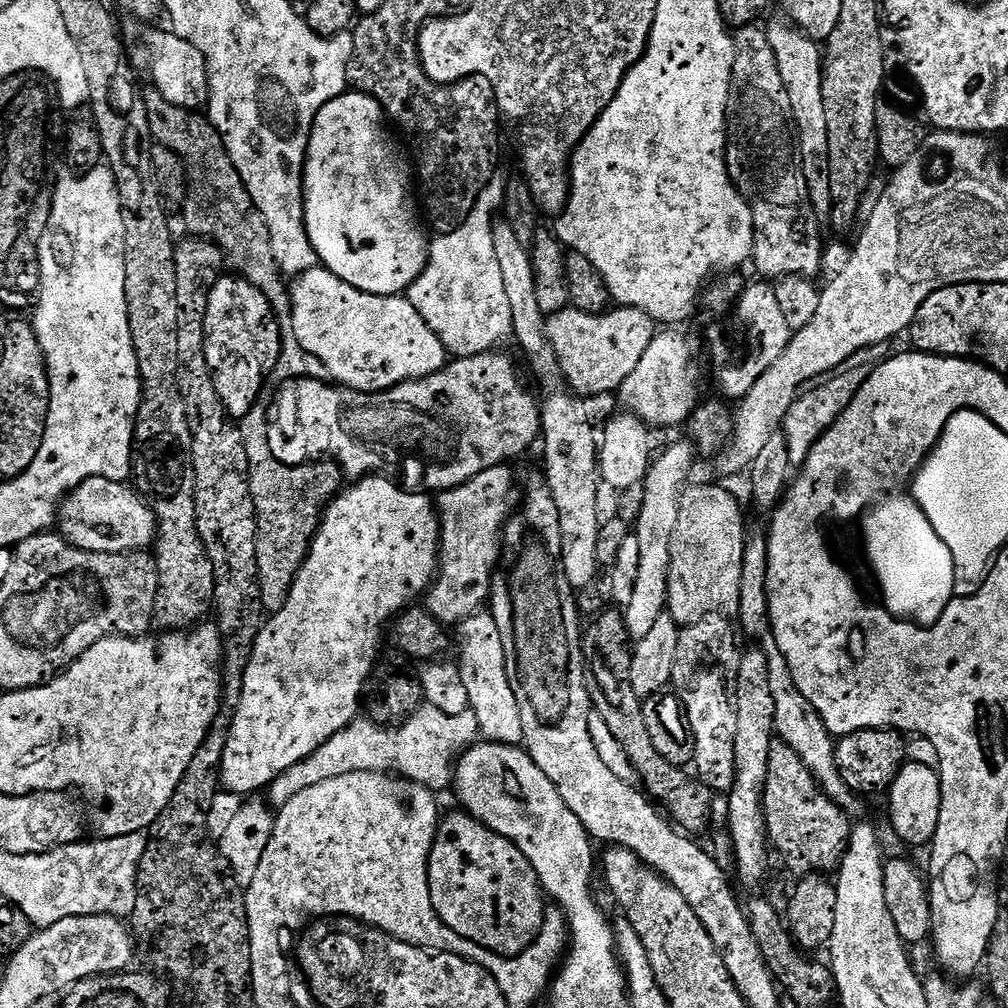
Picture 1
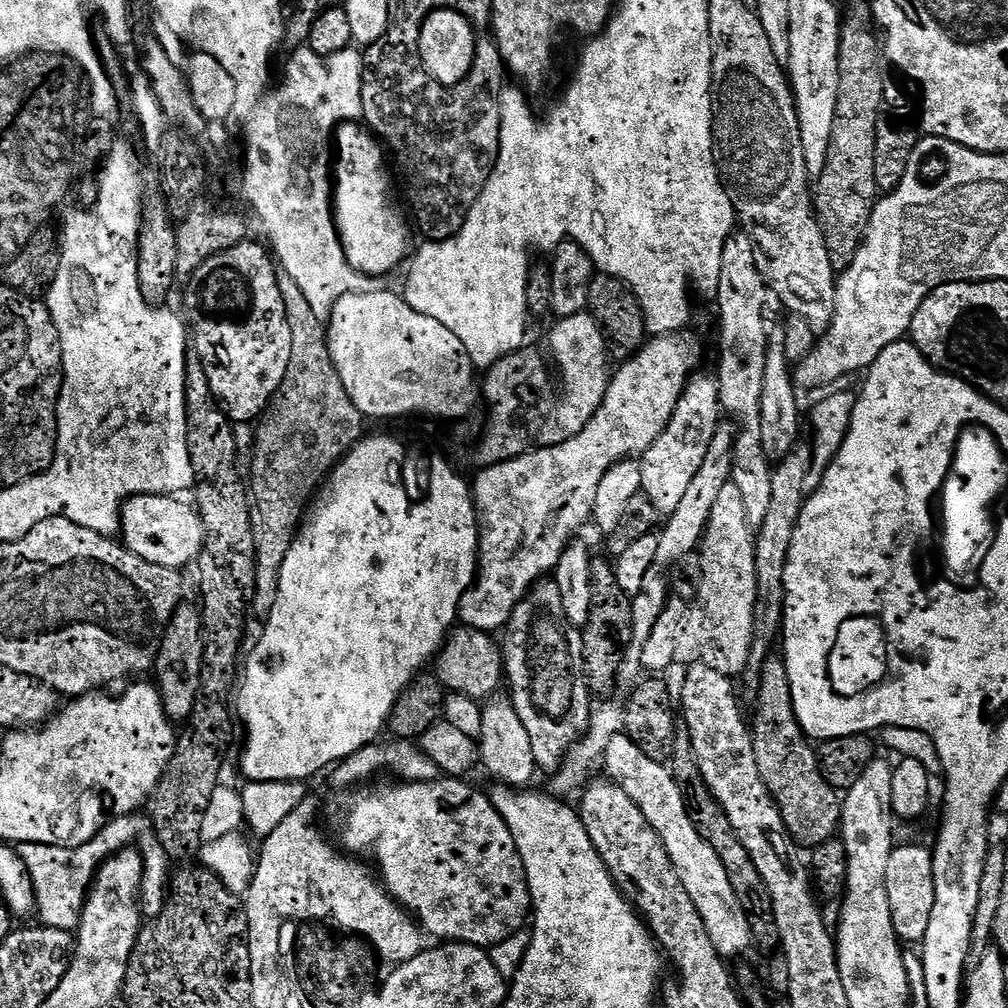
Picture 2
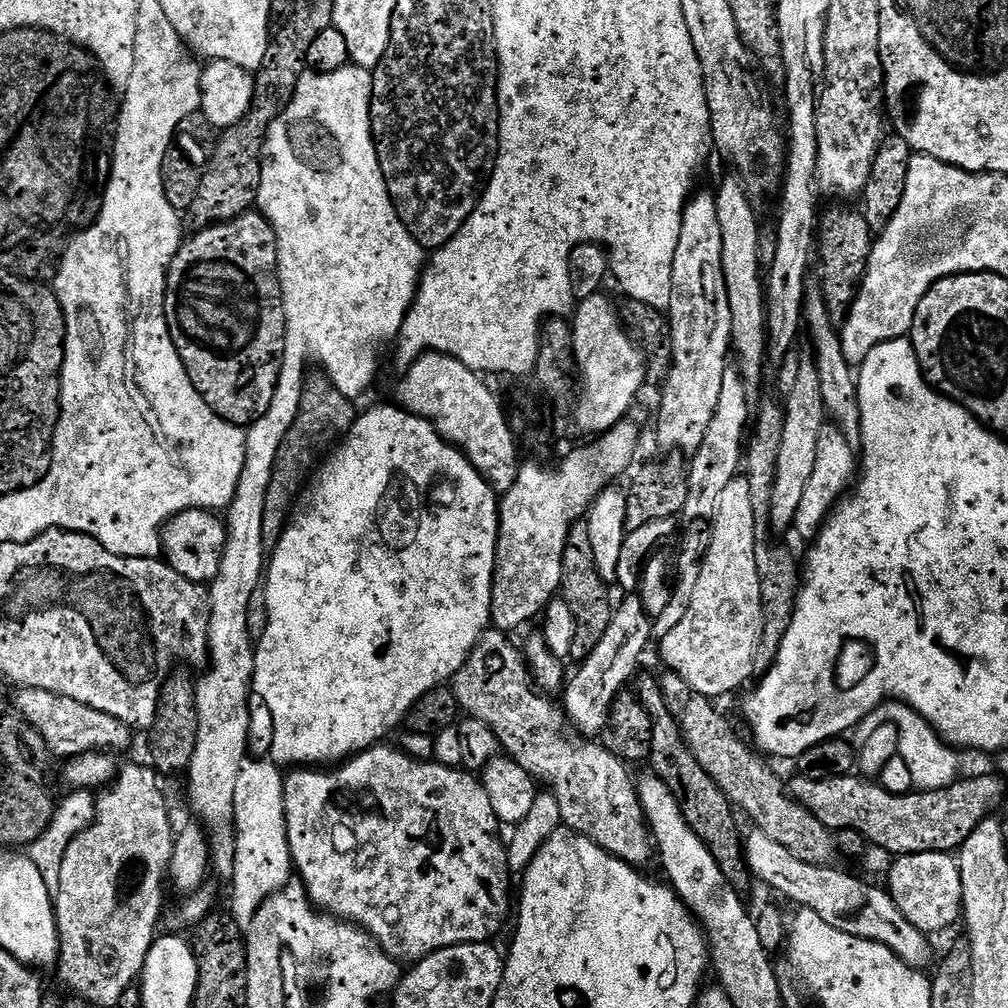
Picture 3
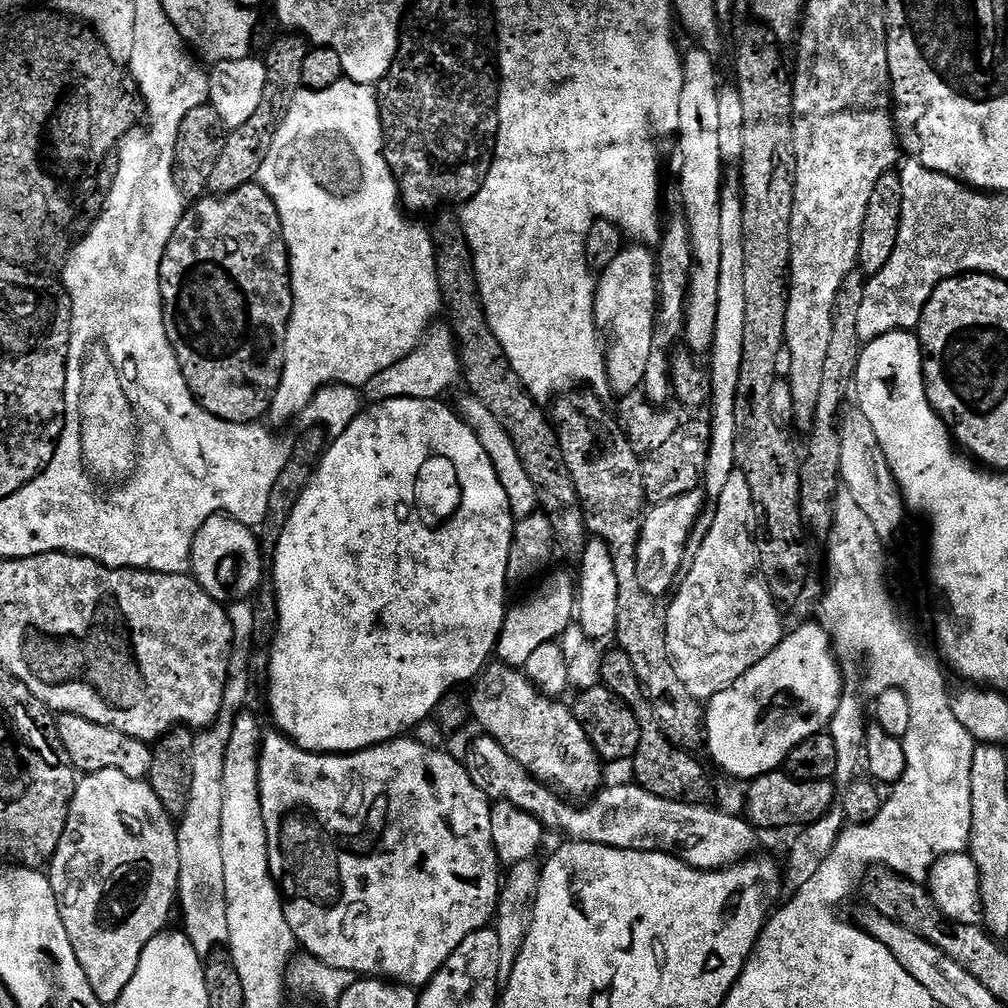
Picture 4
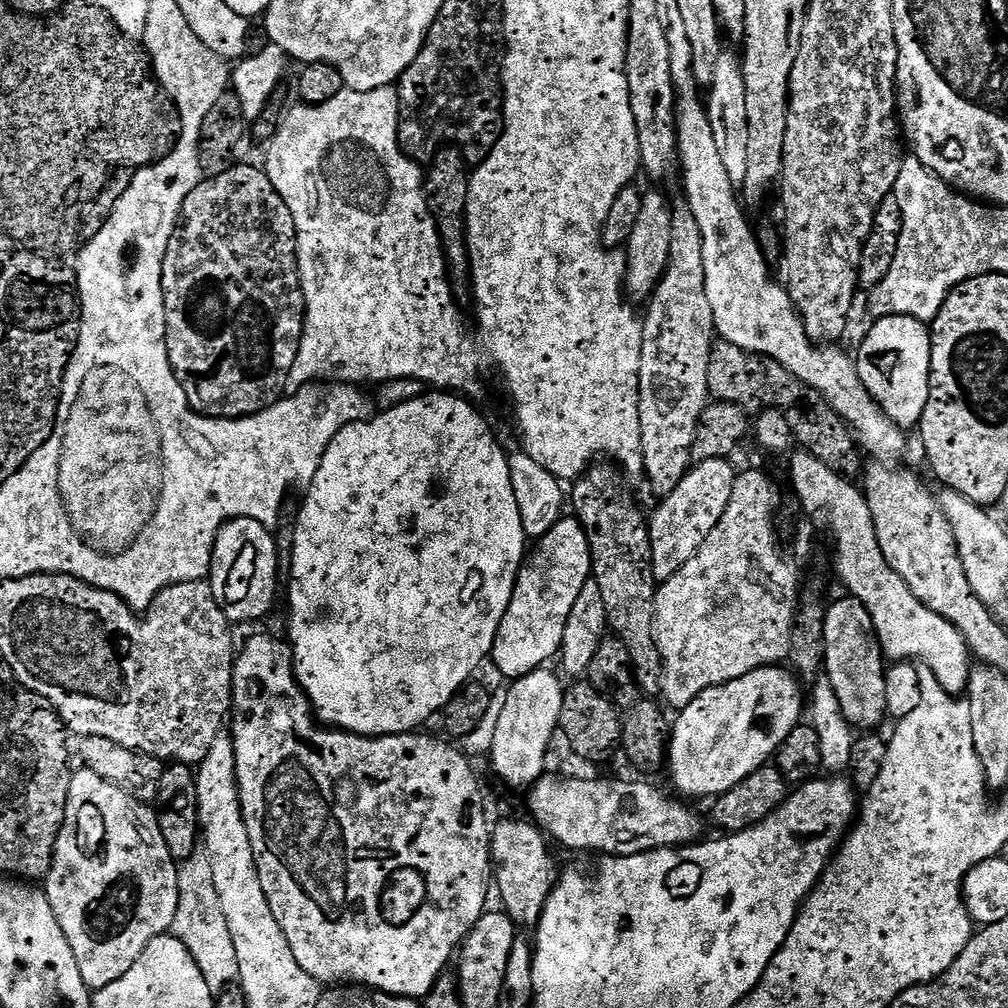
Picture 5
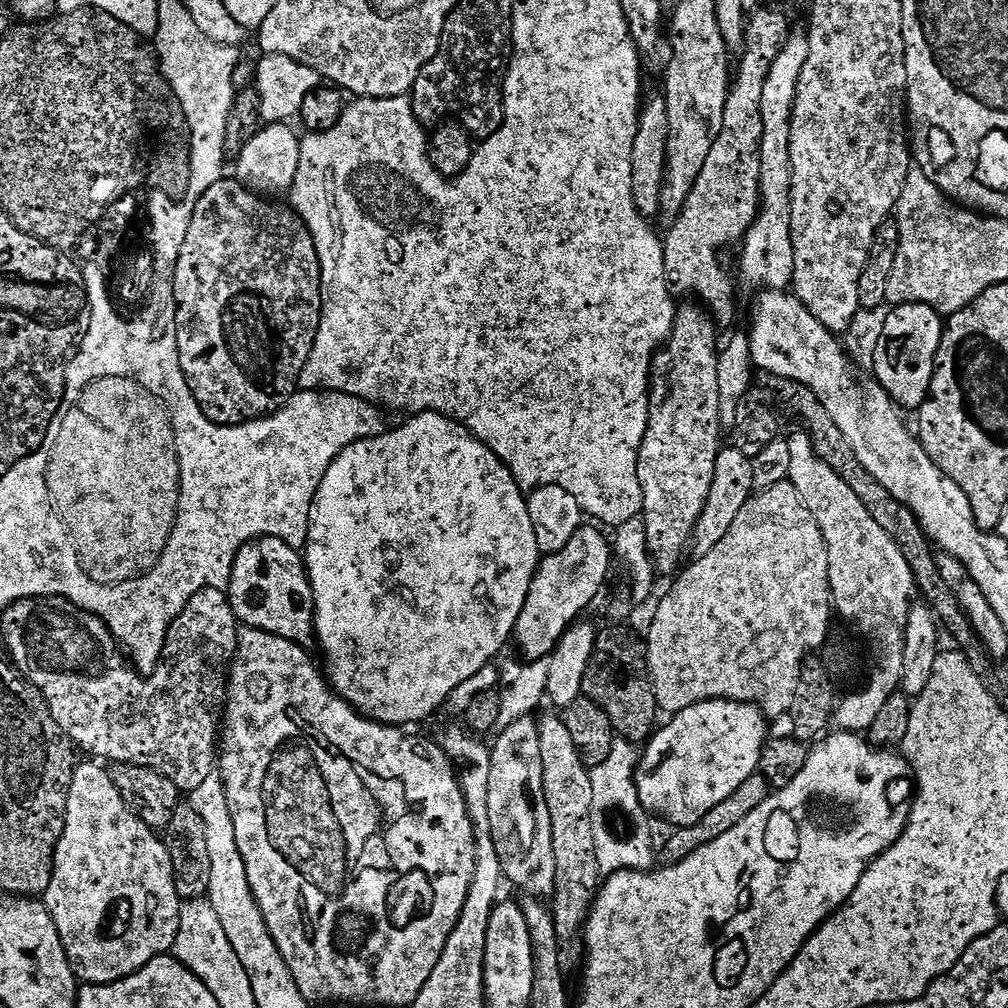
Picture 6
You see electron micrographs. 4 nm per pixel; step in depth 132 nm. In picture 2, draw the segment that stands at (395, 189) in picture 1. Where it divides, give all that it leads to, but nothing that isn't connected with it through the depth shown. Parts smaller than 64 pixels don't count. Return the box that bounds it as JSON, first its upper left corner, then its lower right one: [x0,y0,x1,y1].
[334,122,413,278]

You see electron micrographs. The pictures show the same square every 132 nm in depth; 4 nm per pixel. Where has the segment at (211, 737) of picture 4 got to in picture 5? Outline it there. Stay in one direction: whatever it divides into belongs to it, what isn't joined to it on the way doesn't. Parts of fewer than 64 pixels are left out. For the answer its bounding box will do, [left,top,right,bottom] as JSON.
[171,854,240,990]

